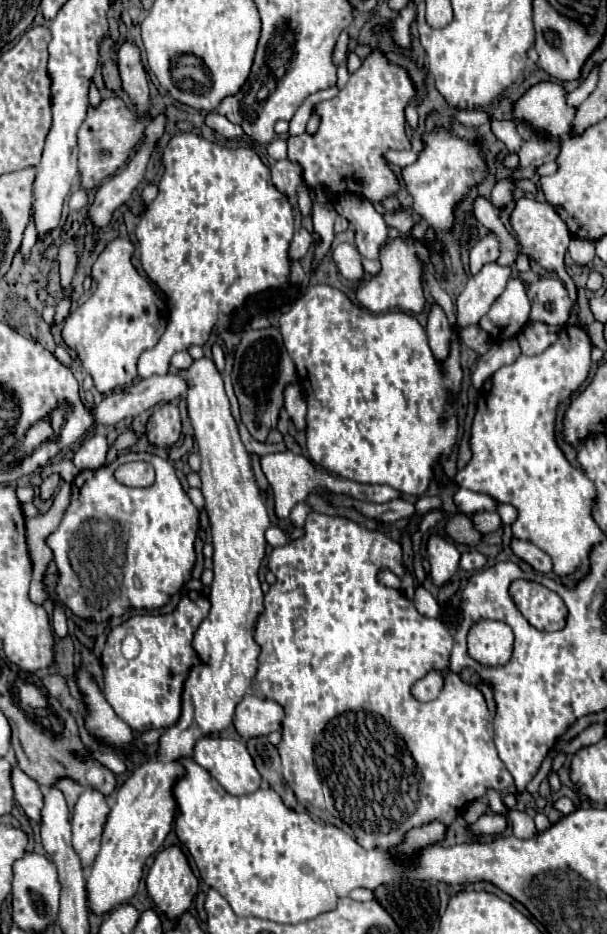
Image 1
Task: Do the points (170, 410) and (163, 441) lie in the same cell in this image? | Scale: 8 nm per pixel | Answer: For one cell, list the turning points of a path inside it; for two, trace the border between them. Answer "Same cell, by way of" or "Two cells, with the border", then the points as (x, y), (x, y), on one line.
Same cell, by way of (165, 419)

